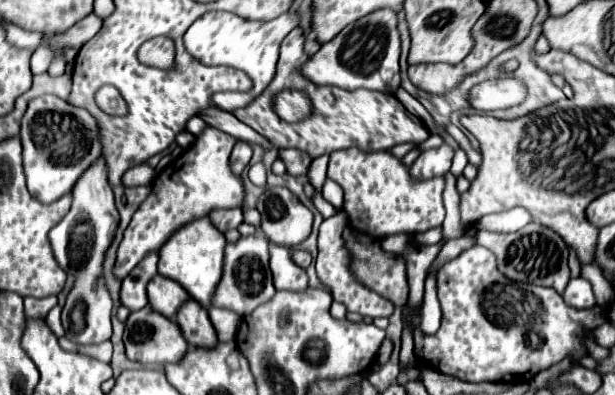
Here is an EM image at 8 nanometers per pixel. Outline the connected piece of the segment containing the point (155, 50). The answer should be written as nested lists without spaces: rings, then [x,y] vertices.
[[[169,37],[149,39],[139,49],[139,61],[159,69],[169,69],[173,65],[173,55],[175,55],[175,47]]]

